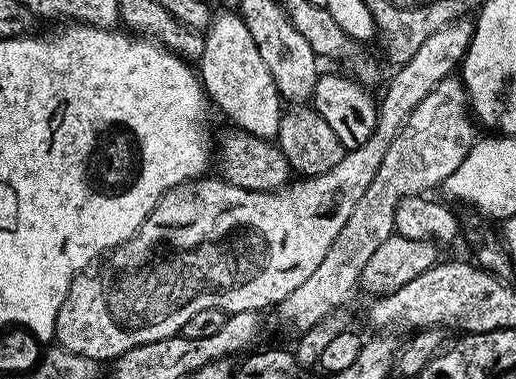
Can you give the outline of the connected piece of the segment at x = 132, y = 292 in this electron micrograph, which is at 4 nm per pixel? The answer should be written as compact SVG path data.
M469 16L459 17L452 24L436 31L436 35L428 35L428 39L424 39L424 43L420 43L420 51L416 51L416 55L412 55L412 59L408 59L403 65L397 66L393 70L394 74L391 75L390 82L386 85L386 94L380 97L378 122L374 128L374 133L358 148L347 151L343 161L326 174L295 180L289 187L277 189L275 193L244 191L244 187L232 187L228 182L221 179L215 179L215 181L199 179L193 183L179 185L177 189L171 189L169 193L164 194L158 206L144 219L144 223L139 227L135 237L128 239L123 245L111 249L105 260L97 266L97 268L99 267L98 270L95 268L93 271L78 274L78 278L72 283L72 287L58 312L56 331L54 332L57 344L76 355L84 355L99 363L110 363L115 357L124 355L124 351L132 351L132 347L140 347L144 343L152 343L156 339L179 336L184 323L188 323L188 319L192 319L192 315L198 314L199 311L219 309L221 313L229 315L240 311L252 311L253 309L266 311L269 305L271 307L281 305L285 297L292 295L292 291L296 291L296 287L300 287L300 283L306 282L312 276L312 271L316 271L316 267L320 267L324 255L328 255L328 247L332 247L332 243L336 243L336 235L340 235L344 223L348 223L348 215L352 215L352 211L356 211L356 203L360 203L364 191L368 191L372 179L376 179L376 171L380 171L380 163L384 163L384 155L388 155L388 147L392 147L392 139L396 139L396 135L400 135L404 123L408 123L408 115L412 115L412 111L416 111L416 107L420 107L424 95L428 95L428 91L432 91L432 87L436 87L436 83L440 83L445 77L451 76L461 66L473 38L474 21Z

